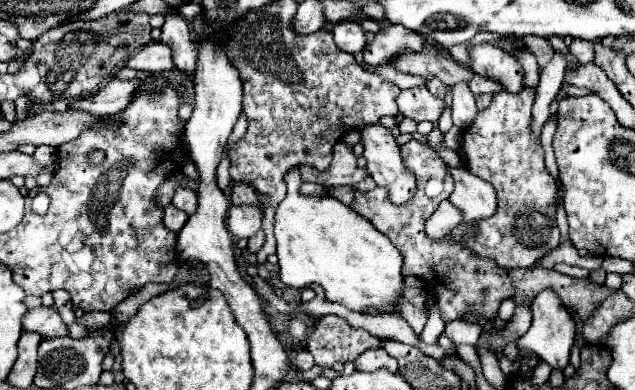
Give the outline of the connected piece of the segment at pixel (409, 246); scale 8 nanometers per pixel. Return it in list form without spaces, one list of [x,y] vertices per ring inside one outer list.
[[[410,140],[402,146],[402,160],[408,172],[414,174],[416,178],[416,194],[414,198],[404,204],[404,206],[394,206],[388,198],[388,190],[382,186],[370,190],[370,192],[356,192],[352,200],[352,208],[368,218],[382,234],[386,234],[400,250],[404,256],[404,266],[402,266],[402,276],[416,276],[430,284],[432,296],[436,296],[436,304],[440,308],[440,316],[444,322],[462,318],[468,312],[480,314],[484,320],[492,320],[496,316],[496,310],[502,300],[512,298],[516,306],[528,308],[532,300],[536,298],[538,292],[550,288],[554,290],[562,304],[568,308],[574,308],[580,320],[586,320],[592,316],[592,310],[612,294],[606,286],[594,284],[584,278],[570,278],[566,274],[560,274],[556,270],[546,270],[546,268],[520,268],[520,269],[501,269],[496,266],[494,260],[490,258],[480,258],[474,254],[468,246],[464,246],[464,230],[466,232],[476,232],[476,226],[470,224],[460,224],[456,226],[446,238],[434,240],[424,232],[426,220],[434,214],[438,204],[449,198],[454,190],[454,180],[448,170],[448,164],[428,146],[418,140]]]

